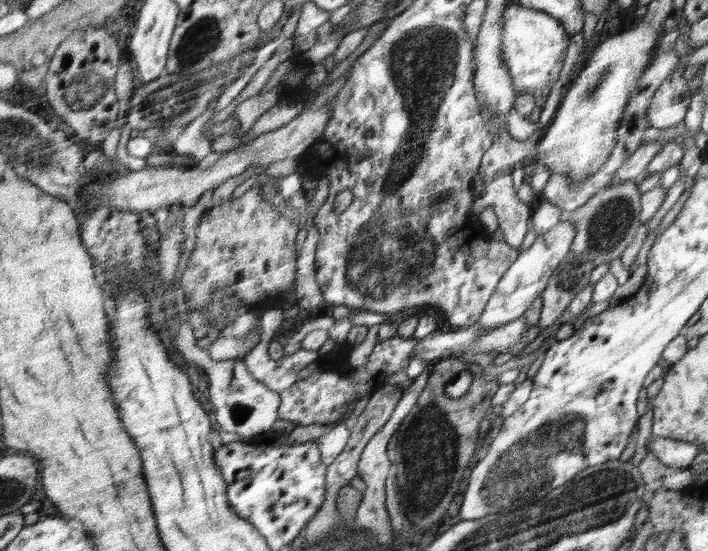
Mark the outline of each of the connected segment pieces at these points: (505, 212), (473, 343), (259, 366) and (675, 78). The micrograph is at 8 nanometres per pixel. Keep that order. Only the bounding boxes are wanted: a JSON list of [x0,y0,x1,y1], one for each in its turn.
[[470,169,531,252],[412,316,540,362],[243,340,319,392],[646,66,692,128]]

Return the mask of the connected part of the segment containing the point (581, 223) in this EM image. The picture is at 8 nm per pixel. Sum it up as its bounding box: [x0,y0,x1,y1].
[560,181,644,266]

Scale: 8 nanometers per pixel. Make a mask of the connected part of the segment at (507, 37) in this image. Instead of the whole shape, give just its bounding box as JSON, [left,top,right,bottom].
[500,3,570,106]

